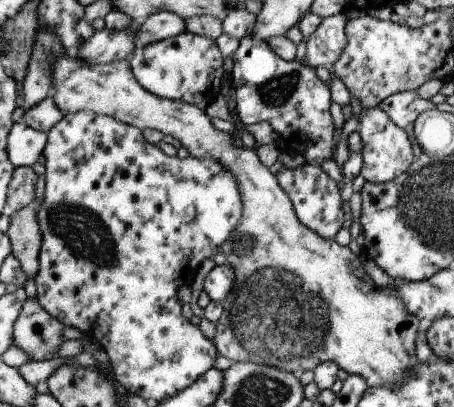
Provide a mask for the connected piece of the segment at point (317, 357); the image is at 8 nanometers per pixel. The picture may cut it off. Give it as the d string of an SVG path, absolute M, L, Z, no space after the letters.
M65 53L54 66L54 86L51 93L57 106L63 111L63 114L74 113L77 111L87 111L95 113L96 115L105 115L114 117L115 120L122 121L123 124L137 127L140 131L144 128L155 128L163 134L169 134L171 138L175 138L180 146L185 148L189 155L198 159L211 159L217 161L225 171L230 172L238 186L240 201L242 204L242 213L238 223L230 230L227 238L223 240L219 252L225 256L226 264L232 268L234 279L230 291L227 292L226 298L222 300L222 315L215 322L215 334L212 338L213 346L216 351L230 358L231 360L250 362L260 365L267 365L268 367L275 367L276 369L291 373L299 374L304 370L313 370L318 364L329 361L334 362L339 369L347 372L348 375L360 376L365 382L366 386L380 386L389 387L390 385L400 385L406 378L410 370L418 364L416 354L414 351L415 337L417 333L418 318L413 316L404 307L399 297L387 293L386 290L376 287L373 280L363 270L363 265L358 258L358 255L353 254L347 246L339 246L337 241L333 239L321 238L318 234L310 231L306 226L300 224L295 216L291 201L289 197L283 192L283 189L277 184L274 175L269 172L267 167L257 158L253 149L247 147L236 147L232 143L235 135L228 132L217 130L213 124L205 116L205 113L195 107L195 105L182 103L179 101L172 101L171 99L162 99L158 96L152 95L144 88L141 88L135 77L132 75L127 59L120 61L88 65L77 56L73 57L71 54Z

